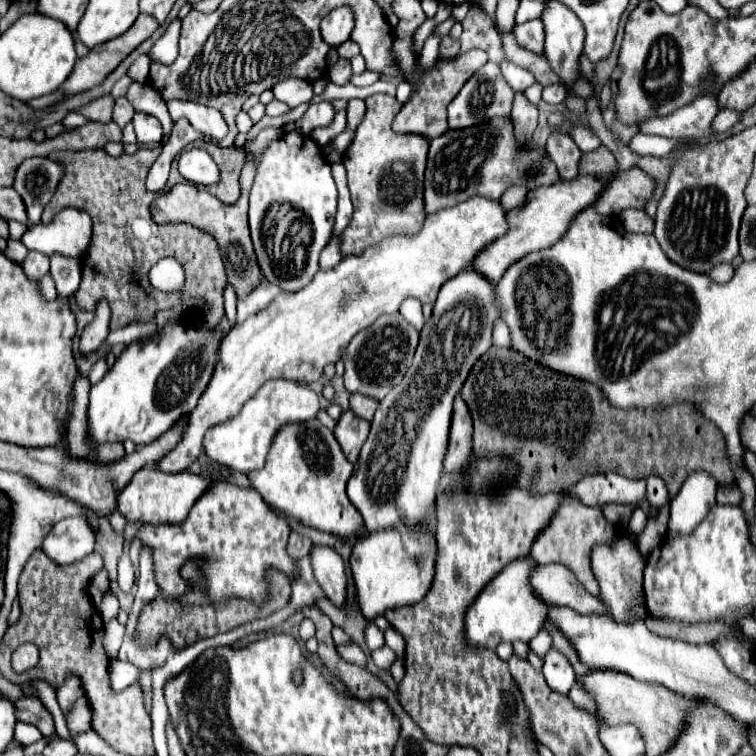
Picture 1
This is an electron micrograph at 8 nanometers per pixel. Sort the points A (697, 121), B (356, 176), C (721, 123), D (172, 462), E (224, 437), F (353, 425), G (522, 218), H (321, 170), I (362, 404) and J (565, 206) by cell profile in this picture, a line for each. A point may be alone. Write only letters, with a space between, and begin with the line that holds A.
A
B
C
D
E
F
G J
H
I

